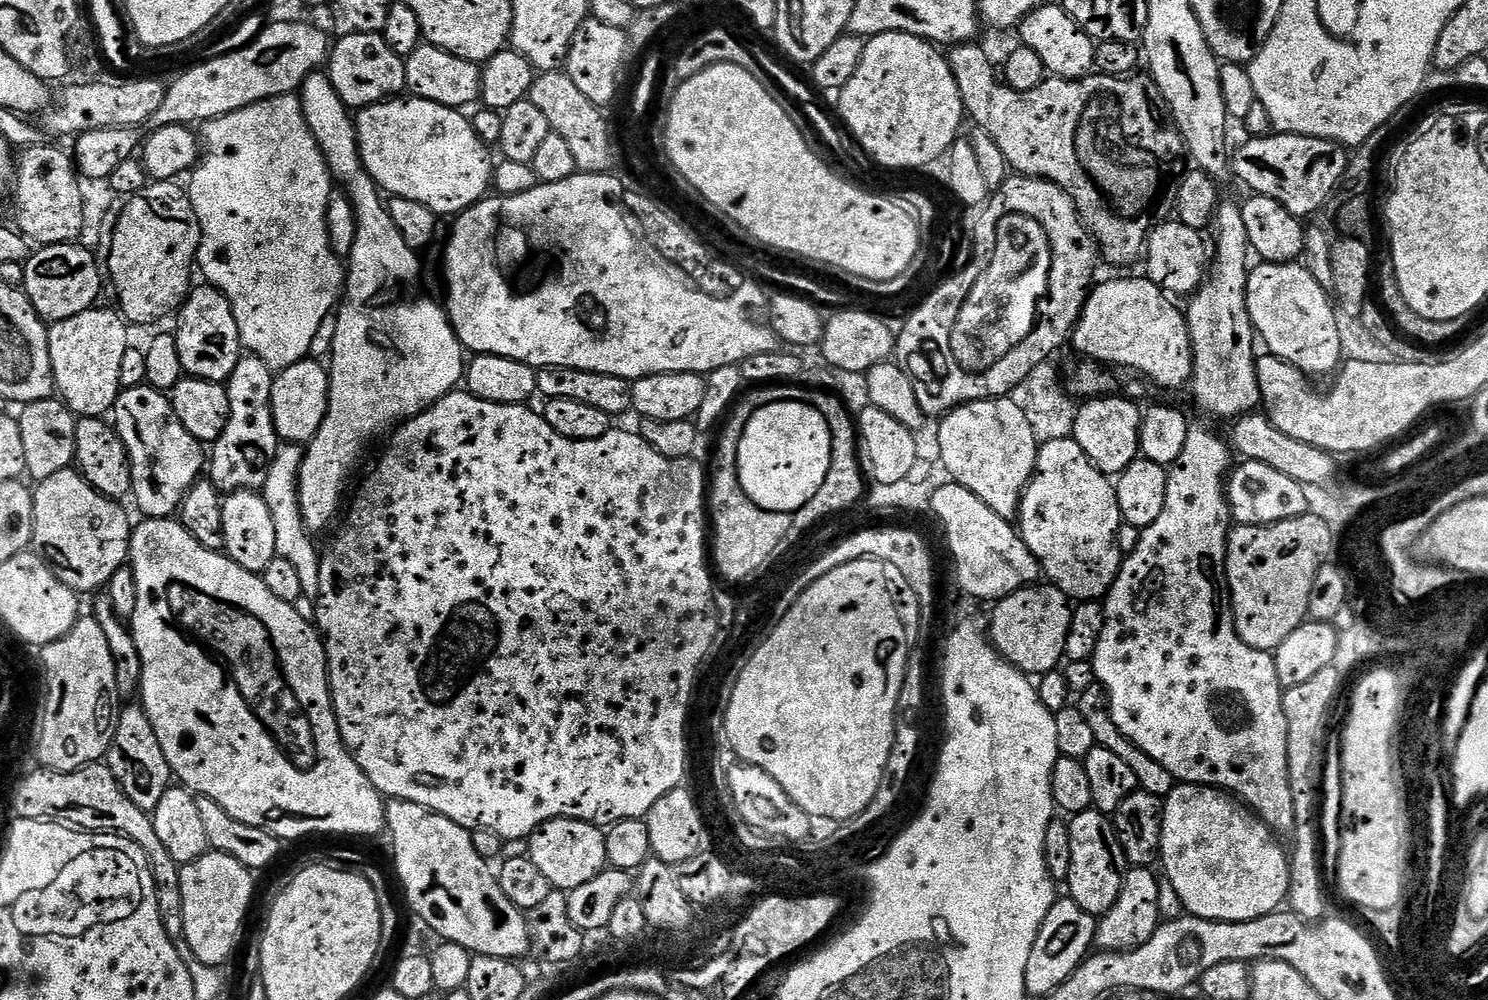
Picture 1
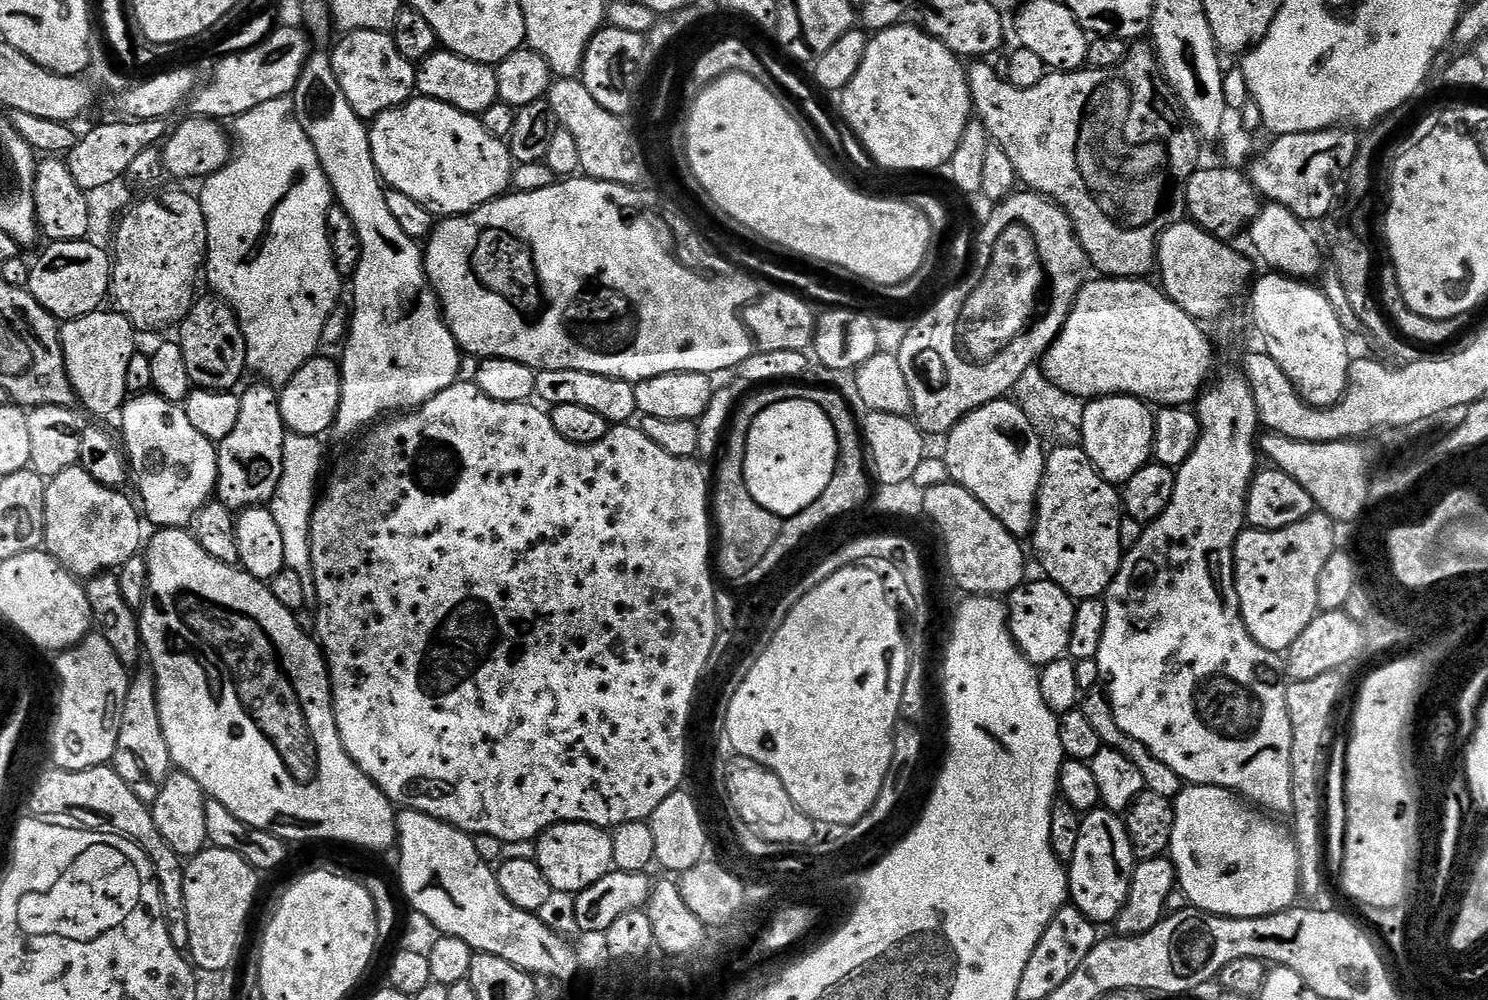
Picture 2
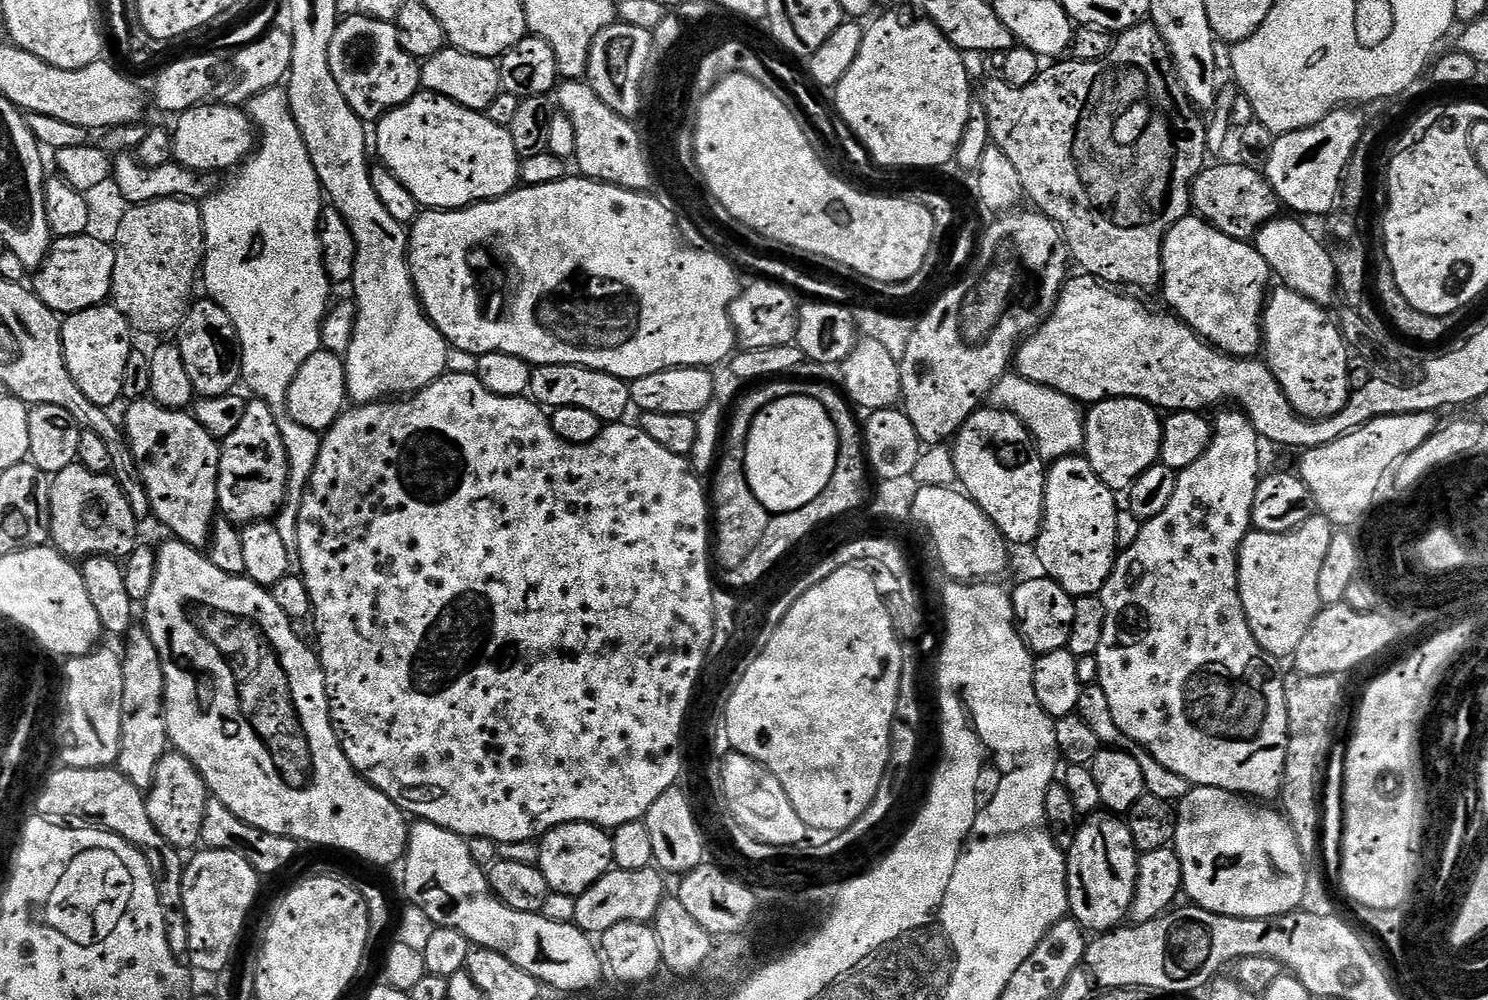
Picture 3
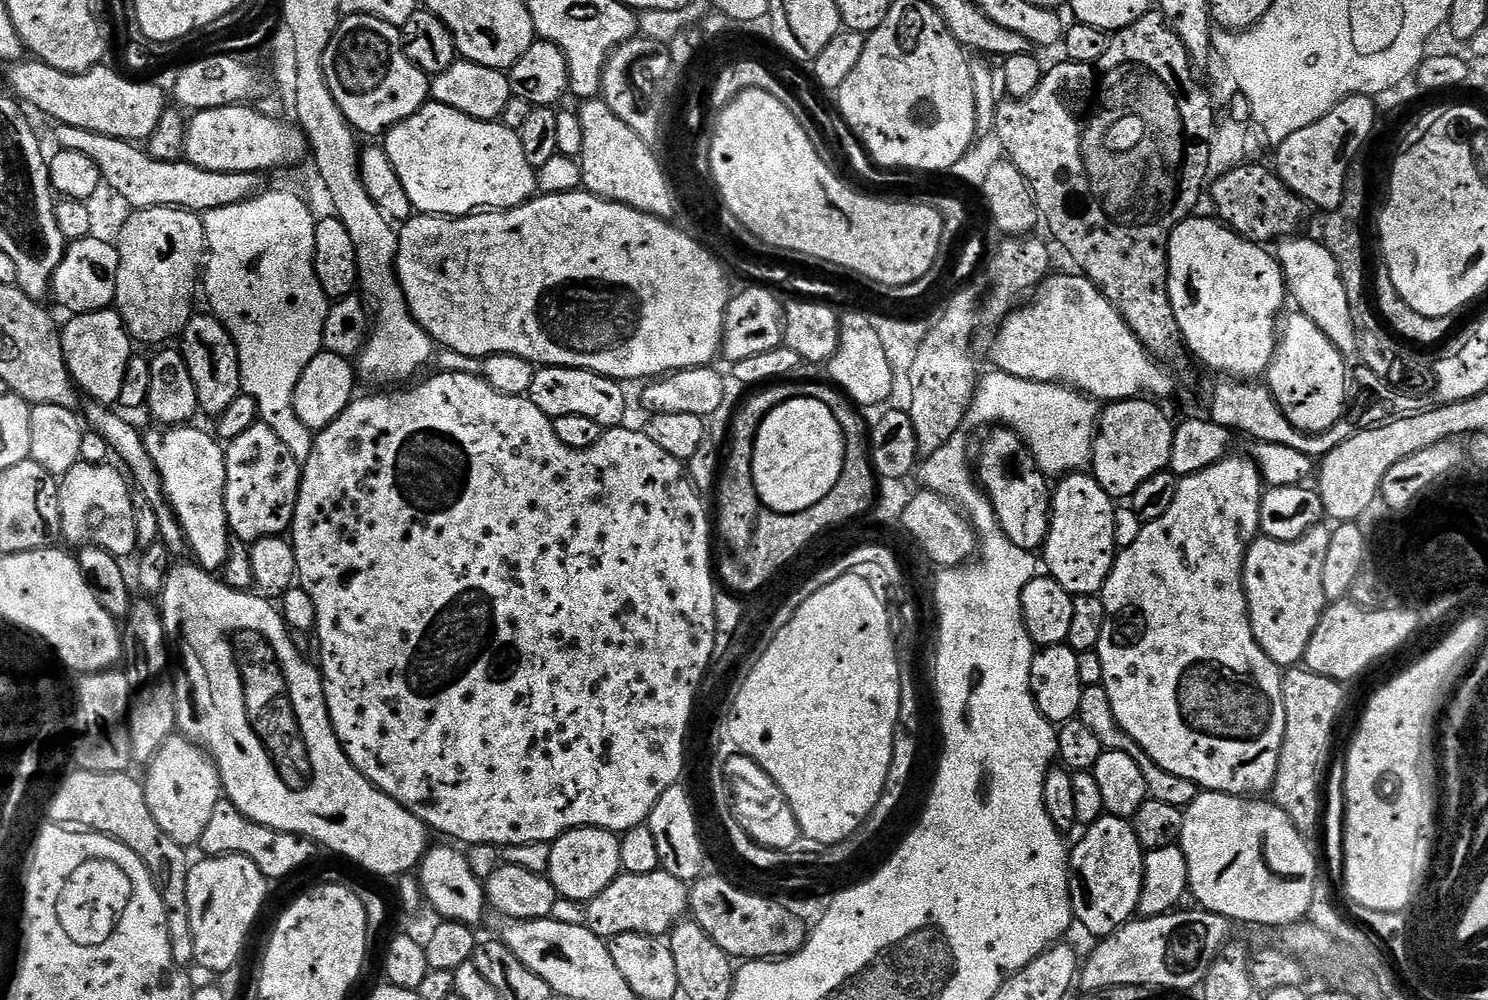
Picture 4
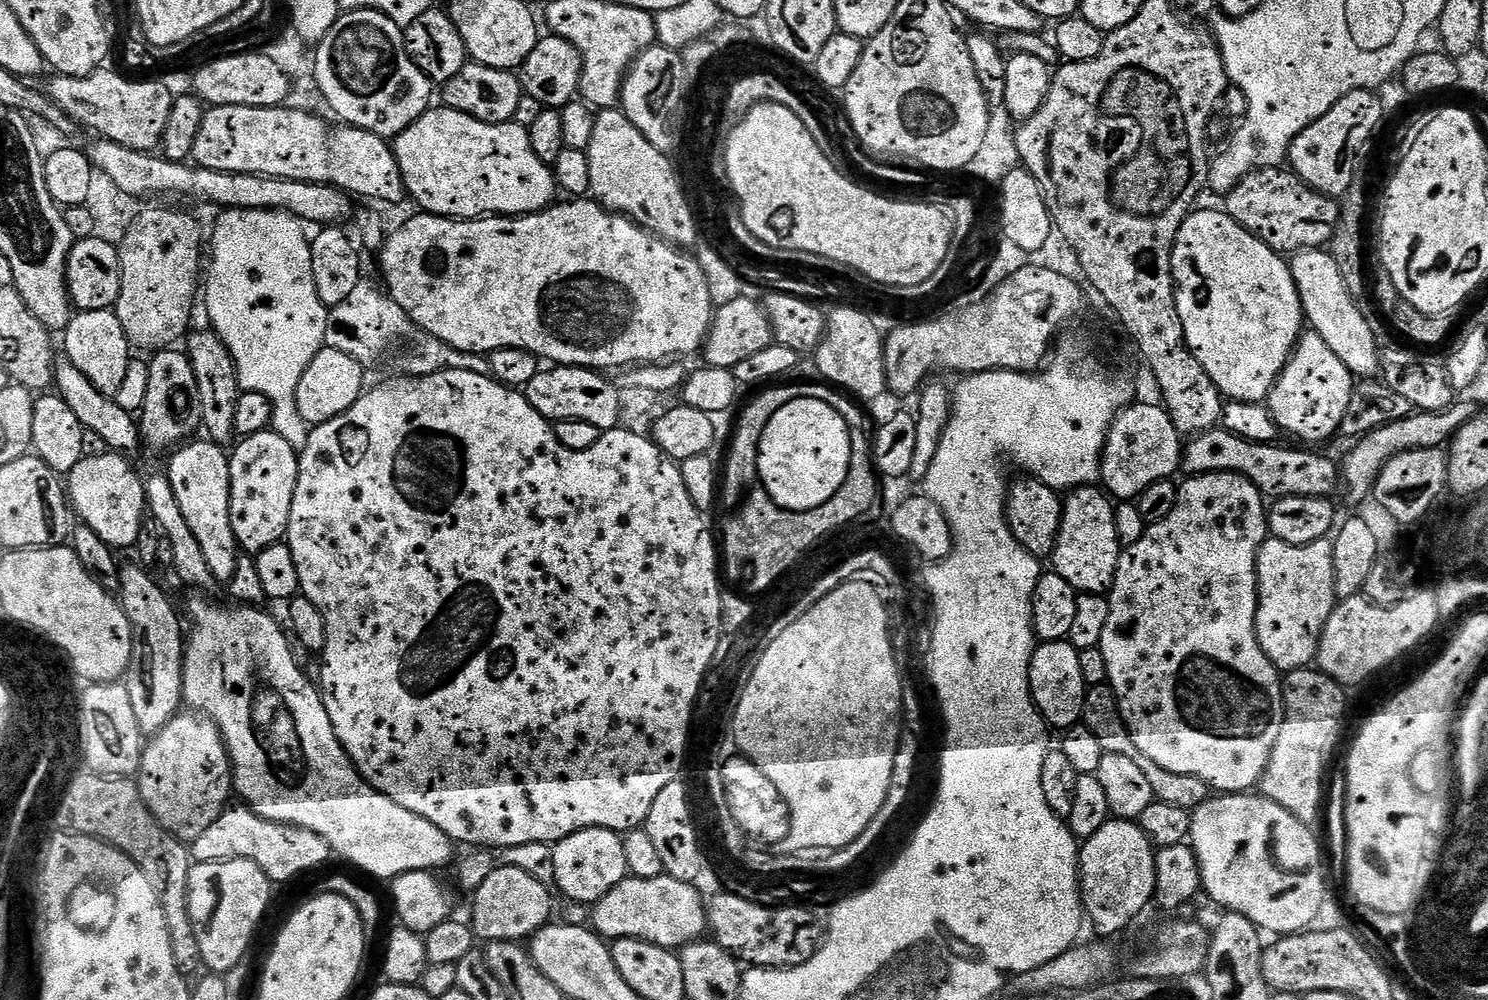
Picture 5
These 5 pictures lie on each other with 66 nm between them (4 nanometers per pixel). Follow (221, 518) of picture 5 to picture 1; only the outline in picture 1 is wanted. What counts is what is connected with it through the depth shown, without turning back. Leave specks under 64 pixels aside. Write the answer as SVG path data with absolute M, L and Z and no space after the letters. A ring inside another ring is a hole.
M151 386L126 388L121 391L116 399L114 409L114 427L120 433L125 446L128 448L128 459L132 462L132 490L131 499L136 499L136 504L141 508L147 519L162 519L175 517L179 513L184 497L197 480L206 472L206 448L200 441L182 426L178 414L172 409L171 399L161 389Z

